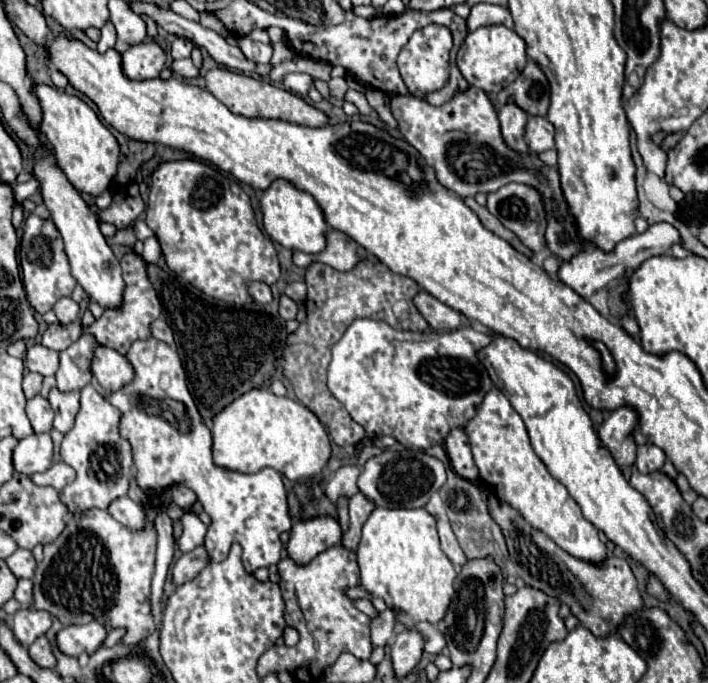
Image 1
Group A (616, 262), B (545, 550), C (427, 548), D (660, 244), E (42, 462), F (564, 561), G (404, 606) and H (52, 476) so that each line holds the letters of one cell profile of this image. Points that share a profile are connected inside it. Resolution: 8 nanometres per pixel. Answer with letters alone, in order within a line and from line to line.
A D
B F
C G
E
H

